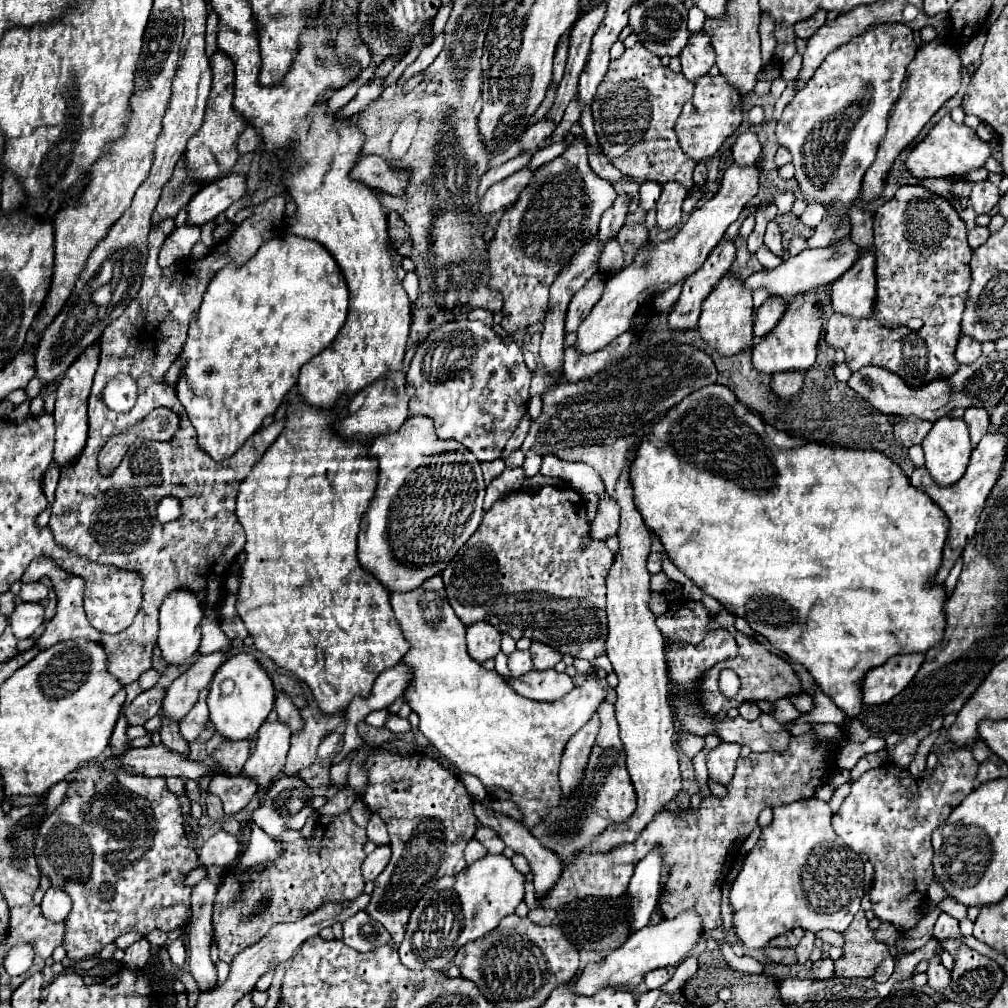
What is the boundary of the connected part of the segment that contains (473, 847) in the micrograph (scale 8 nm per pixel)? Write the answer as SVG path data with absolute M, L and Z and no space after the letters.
M473 838L473 840L469 840L469 844L467 844L467 848L465 848L465 862L467 862L467 866L471 866L475 860L479 860L479 858L483 858L487 854L487 850Z

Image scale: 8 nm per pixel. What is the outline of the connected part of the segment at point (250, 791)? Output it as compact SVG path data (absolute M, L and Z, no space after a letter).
M215 774L209 782L209 794L219 796L223 802L223 810L227 816L237 814L243 810L257 792L257 784L245 776L227 776L227 774Z

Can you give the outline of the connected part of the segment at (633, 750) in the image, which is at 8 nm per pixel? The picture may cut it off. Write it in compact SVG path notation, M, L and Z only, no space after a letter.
M645 434L633 436L629 444L627 464L621 470L621 476L615 486L615 500L621 508L619 522L619 552L615 554L613 566L607 576L607 656L613 664L615 674L619 676L617 702L615 712L619 720L619 734L627 752L627 770L631 774L631 782L637 792L637 810L627 822L619 822L607 826L601 834L597 834L589 846L593 854L607 854L621 844L637 840L641 830L661 814L667 804L681 790L681 772L679 772L679 756L673 742L675 720L669 706L669 680L667 680L667 662L665 662L665 640L663 634L655 626L655 614L649 608L651 588L649 588L649 570L645 566L647 556L651 552L651 530L645 526L641 512L633 500L633 486L629 480L629 470L637 454L637 446Z

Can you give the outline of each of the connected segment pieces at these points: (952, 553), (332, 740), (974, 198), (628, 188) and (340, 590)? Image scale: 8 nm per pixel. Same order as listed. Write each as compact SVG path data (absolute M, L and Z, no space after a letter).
M989 432L989 434L985 434L985 438L981 438L977 448L973 450L971 462L967 466L967 472L963 474L963 478L959 482L955 482L955 484L951 484L947 488L941 488L941 486L937 486L931 480L931 476L929 476L929 472L925 468L915 468L913 470L911 484L921 488L921 490L925 490L933 498L933 502L947 514L947 518L951 522L949 538L947 538L947 544L945 544L945 550L943 550L943 566L939 568L939 572L935 576L935 582L945 582L945 578L949 576L949 570L953 568L955 560L961 554L961 548L965 548L965 544L973 538L977 522L979 522L979 516L981 516L981 510L985 506L985 500L987 500L989 492L993 490L997 478L1001 476L1001 470L1005 468L1005 458L1007 458L1005 434Z
M337 732L326 737L318 748L317 756L320 758L327 758L328 755L333 756L336 753L339 741L340 735Z
M989 180L975 182L973 190L969 194L969 200L971 200L971 206L973 206L975 214L991 212L991 208L999 202L999 198L1001 198L999 188L993 182L989 182Z
M617 182L613 187L617 195L628 195L637 200L639 184L636 182Z
M339 398L337 406L329 410L317 410L313 406L307 406L305 402L301 402L301 410L299 410L299 406L291 404L289 410L287 410L287 426L283 428L279 438L273 442L273 446L263 454L263 458L253 466L253 470L249 472L245 482L241 482L239 496L237 496L237 518L239 518L239 524L245 530L245 536L247 536L247 544L245 544L247 560L243 564L241 588L239 588L239 594L237 594L237 612L239 612L245 628L249 630L249 634L255 640L255 648L259 652L267 654L277 666L281 666L287 672L293 672L301 682L305 682L311 688L313 698L317 702L317 708L323 714L345 712L349 702L355 696L367 698L371 694L371 688L373 688L373 682L377 680L377 676L383 670L397 666L401 662L401 658L405 656L405 652L409 650L409 644L407 644L405 636L401 634L401 626L395 620L395 614L393 614L393 608L391 608L391 602L389 602L389 592L385 592L385 588L371 574L367 574L357 560L359 524L361 524L361 518L363 518L365 510L369 508L369 502L375 494L377 462L369 460L369 456L367 456L369 444L361 444L361 442L349 444L345 440L339 440L335 436L335 432L329 430L331 428L329 422L335 422L337 416L347 415L347 406L347 398Z

